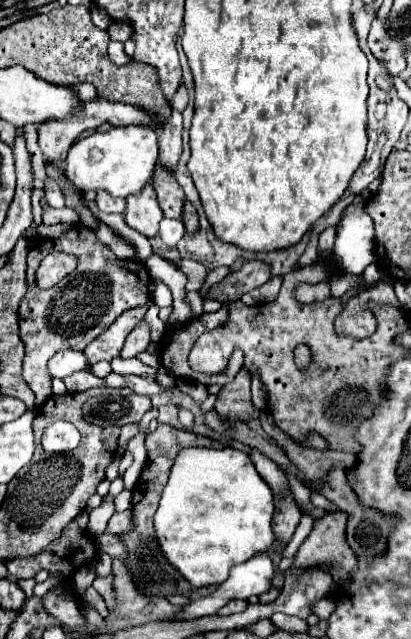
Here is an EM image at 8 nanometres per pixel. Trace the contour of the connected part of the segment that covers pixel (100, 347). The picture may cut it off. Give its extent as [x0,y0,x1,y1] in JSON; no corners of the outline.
[84,300,152,364]

